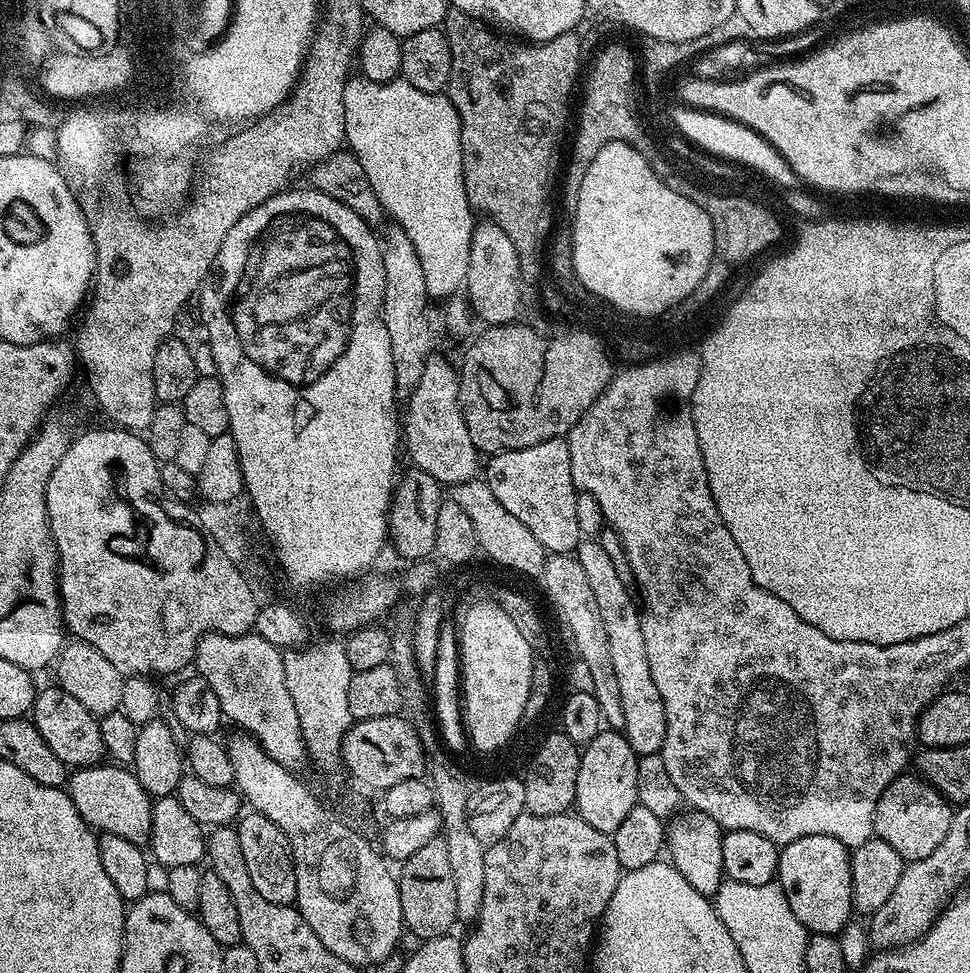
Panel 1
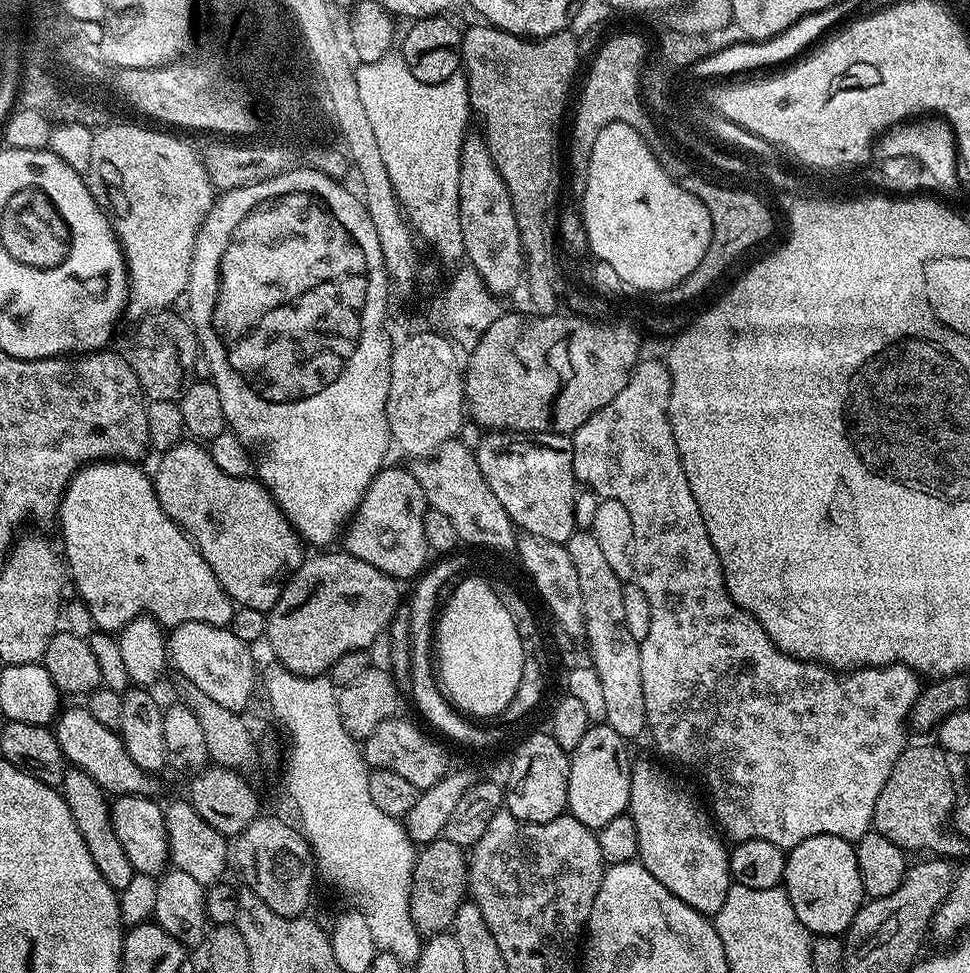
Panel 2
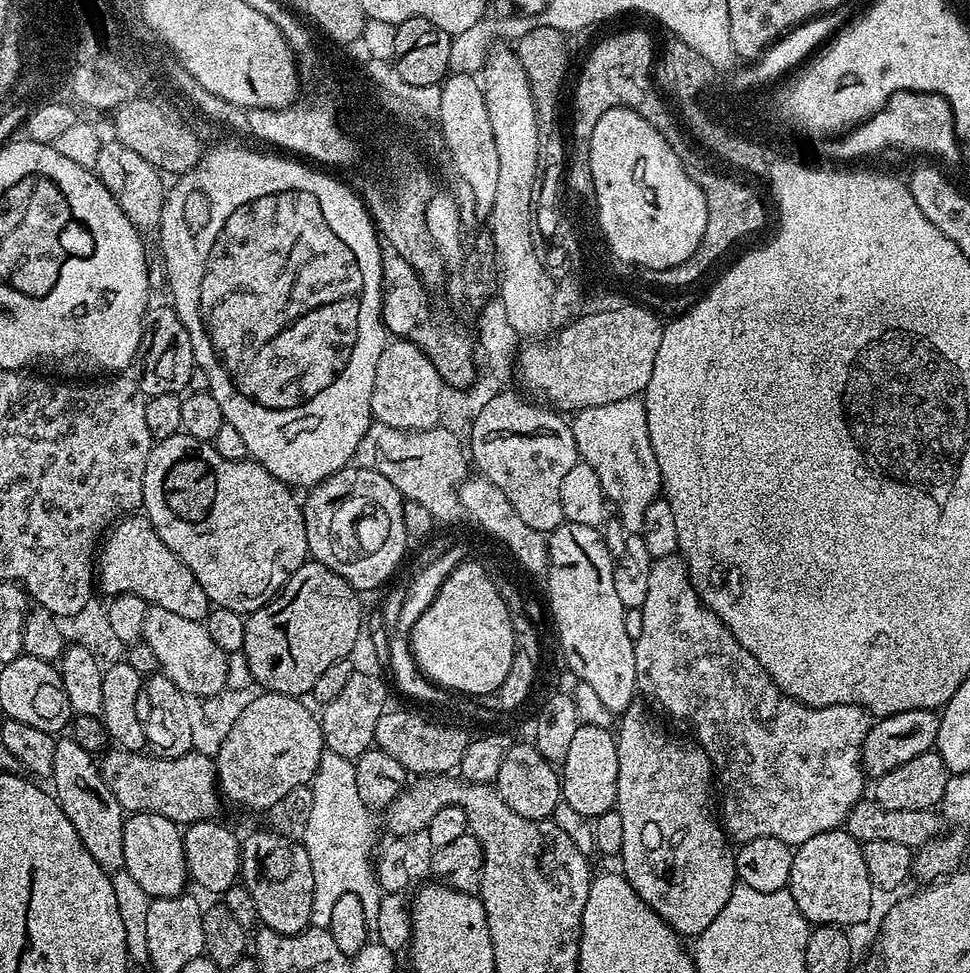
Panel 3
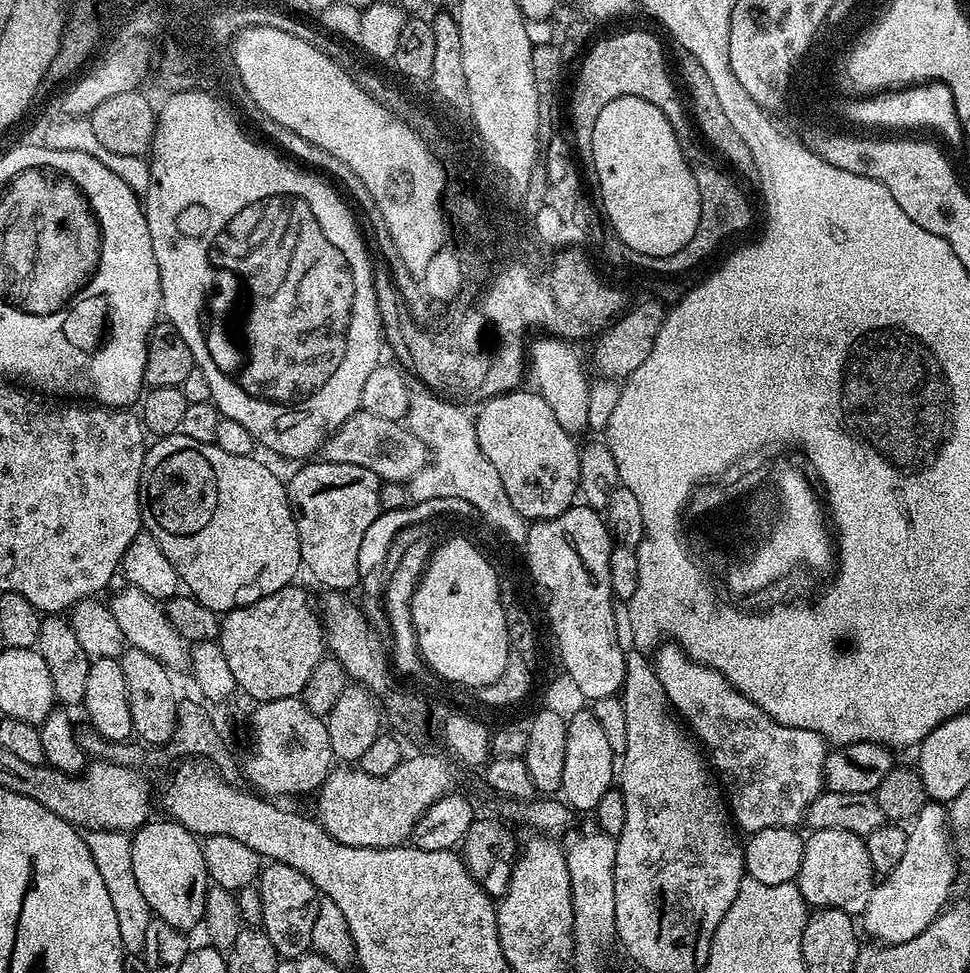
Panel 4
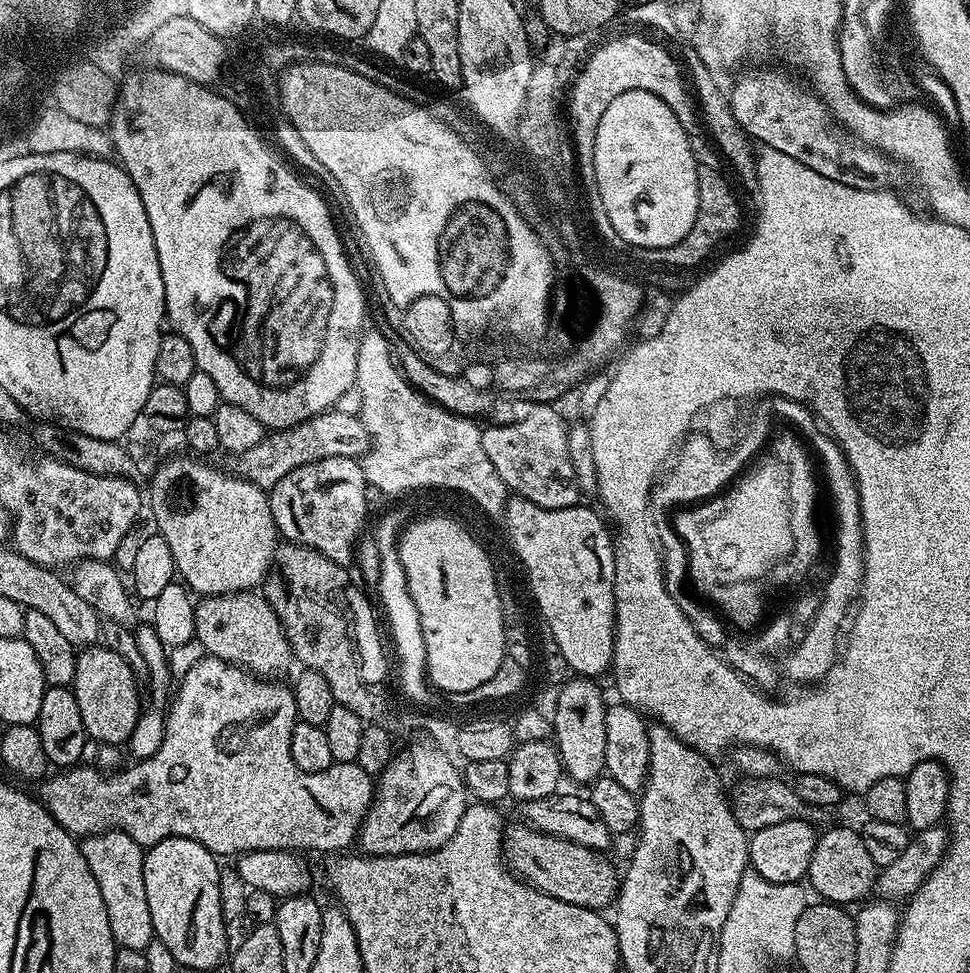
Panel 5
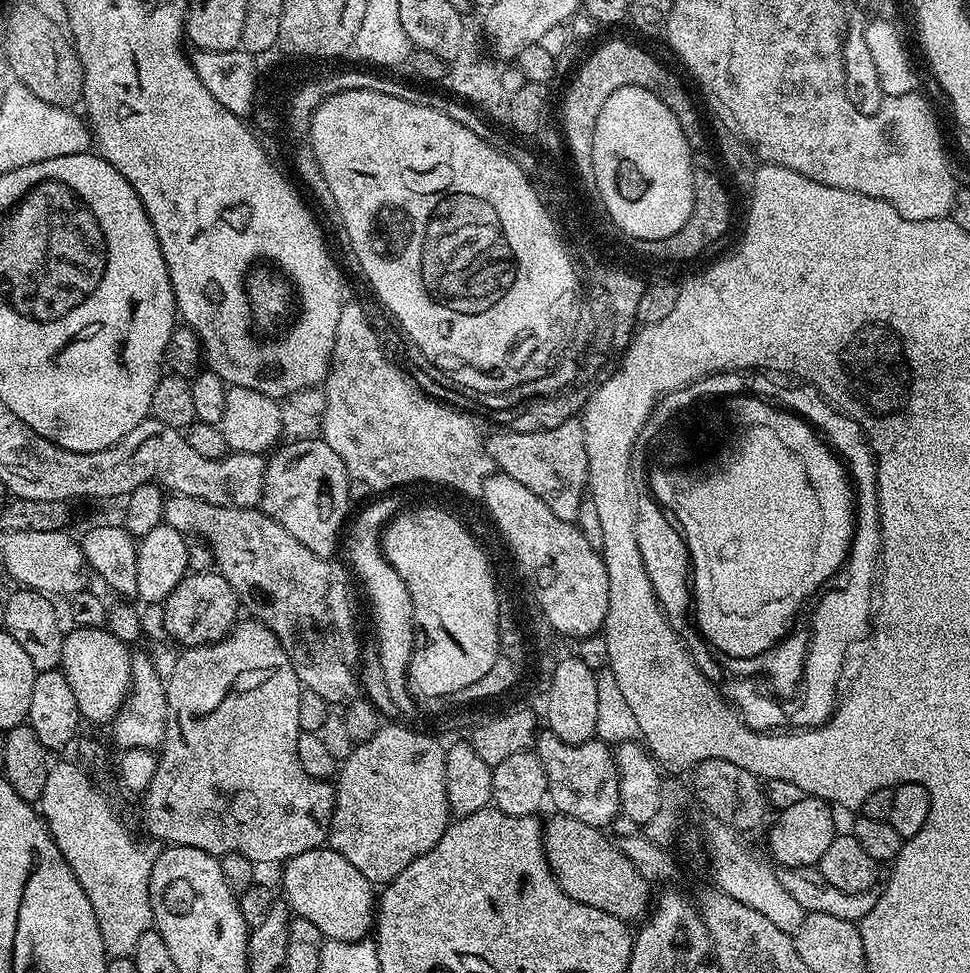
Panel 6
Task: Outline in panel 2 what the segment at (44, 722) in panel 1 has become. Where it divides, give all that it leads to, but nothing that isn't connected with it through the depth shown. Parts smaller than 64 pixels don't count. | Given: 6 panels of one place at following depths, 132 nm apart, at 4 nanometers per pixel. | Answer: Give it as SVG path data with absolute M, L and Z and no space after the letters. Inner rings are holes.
M65 707L57 715L54 731L64 759L71 767L80 768L86 774L90 774L90 778L94 778L94 782L98 782L101 790L112 798L157 795L157 777L153 773L142 770L142 766L138 766L130 758L119 731L102 726L102 722L98 722L98 718L94 718L94 714L90 714L87 707L67 708Z

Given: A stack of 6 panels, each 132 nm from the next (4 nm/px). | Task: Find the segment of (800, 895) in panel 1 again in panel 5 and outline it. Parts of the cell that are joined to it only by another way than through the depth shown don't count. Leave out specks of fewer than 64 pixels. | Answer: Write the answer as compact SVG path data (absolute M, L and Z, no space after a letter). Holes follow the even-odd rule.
M855 827L832 828L829 832L819 833L806 880L807 883L812 883L812 888L820 895L817 897L821 901L841 906L853 906L852 904L856 903L859 905L865 898L873 895L877 875L878 869L874 858L870 858L866 842L862 842Z

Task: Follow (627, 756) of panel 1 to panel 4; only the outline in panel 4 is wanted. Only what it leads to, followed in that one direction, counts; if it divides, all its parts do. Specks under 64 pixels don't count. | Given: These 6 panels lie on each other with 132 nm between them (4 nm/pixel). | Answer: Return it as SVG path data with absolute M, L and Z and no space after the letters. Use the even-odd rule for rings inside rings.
M576 710L567 717L568 729L566 730L566 766L562 769L562 786L560 792L569 808L577 813L591 813L598 806L602 794L606 794L608 789L614 784L614 764L612 759L614 753L610 746L610 741L606 739L606 733L602 730L602 725L598 718L590 710Z

